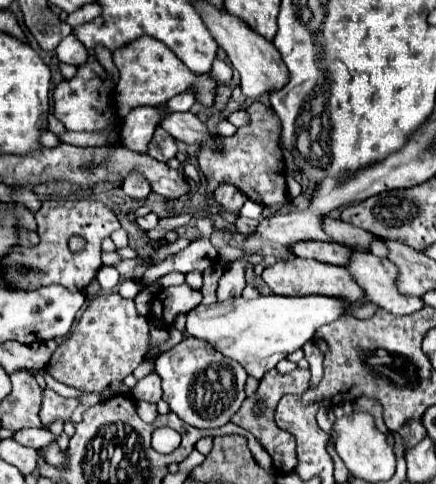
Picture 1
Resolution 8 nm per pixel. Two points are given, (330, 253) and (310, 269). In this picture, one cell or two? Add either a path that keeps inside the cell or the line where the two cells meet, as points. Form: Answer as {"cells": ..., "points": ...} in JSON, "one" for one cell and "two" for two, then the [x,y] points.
{"cells":"two","points":[[293,257],[313,259],[327,264],[334,264],[335,266],[346,267]]}

